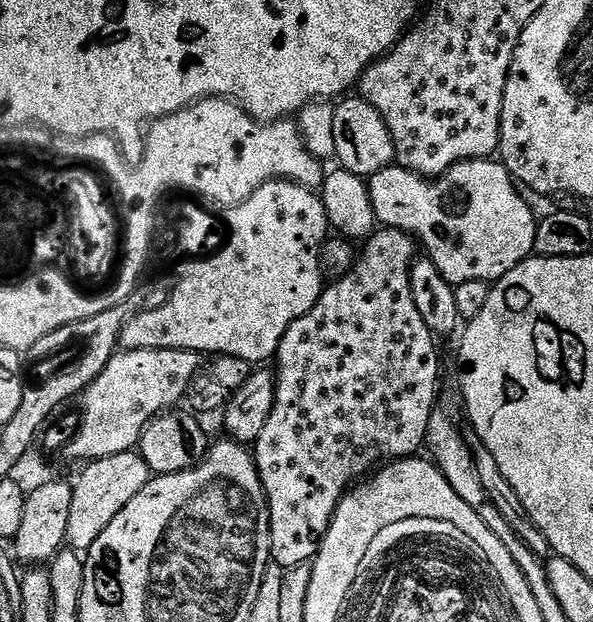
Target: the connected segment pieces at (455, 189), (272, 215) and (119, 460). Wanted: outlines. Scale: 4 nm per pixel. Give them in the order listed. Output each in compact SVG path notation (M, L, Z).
M495 159L464 160L449 172L429 180L411 172L409 168L393 166L378 170L373 176L367 177L366 183L377 221L383 227L399 228L416 238L424 236L428 243L427 259L432 260L438 270L442 270L453 286L471 280L501 280L510 270L514 270L514 266L533 255L538 216L520 197L521 189L508 169Z
M268 180L260 188L254 190L254 194L250 194L250 198L246 198L238 205L229 207L228 212L228 228L232 233L228 236L228 241L224 244L221 252L209 255L207 258L193 259L188 262L184 268L184 273L180 276L180 281L175 281L172 289L172 295L162 306L140 310L129 319L124 325L124 329L120 331L120 344L125 349L130 348L177 348L178 350L186 350L187 352L199 352L201 354L223 354L225 356L233 356L234 358L244 359L251 366L260 366L265 362L271 361L275 357L276 352L280 349L282 338L286 334L286 330L298 318L302 318L302 314L306 314L318 302L321 292L326 287L326 272L321 267L321 252L324 248L325 241L330 236L330 225L328 223L328 215L324 209L323 199L313 189L307 188L302 184L297 184L295 180Z
M136 450L93 460L85 468L88 469L74 480L67 539L67 543L80 554L87 553L88 547L100 537L106 526L110 526L110 522L114 522L126 502L142 491L154 475Z

